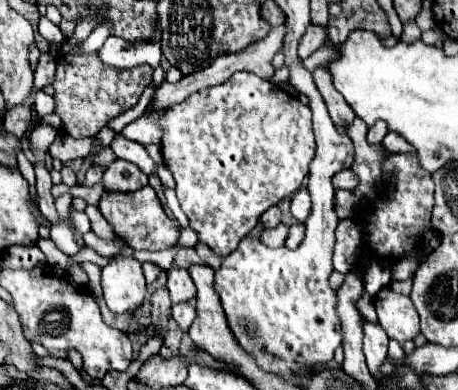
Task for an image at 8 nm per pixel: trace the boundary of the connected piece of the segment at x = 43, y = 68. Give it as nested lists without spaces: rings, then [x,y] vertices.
[[[41,53],[34,72],[34,89],[41,90],[53,83],[56,72],[56,61],[47,53]]]

